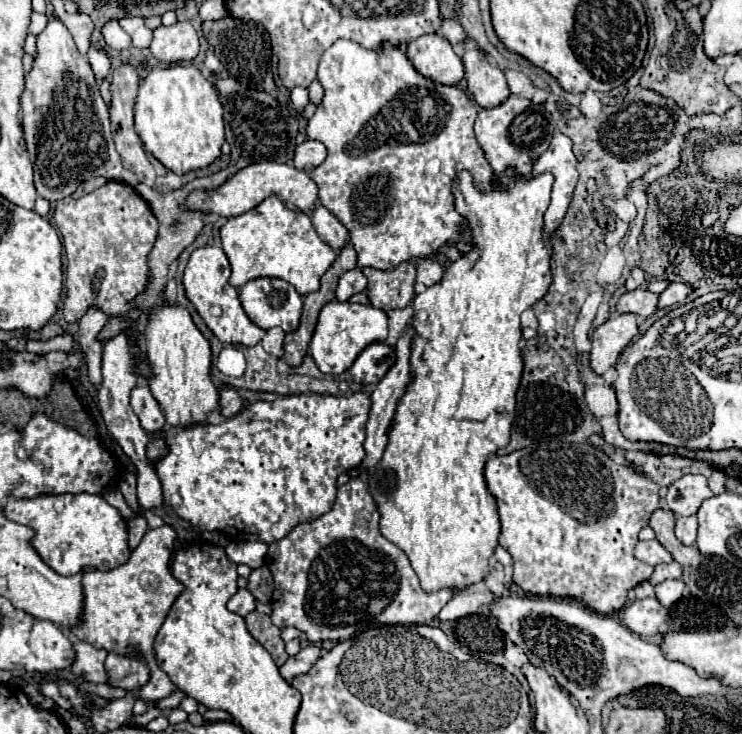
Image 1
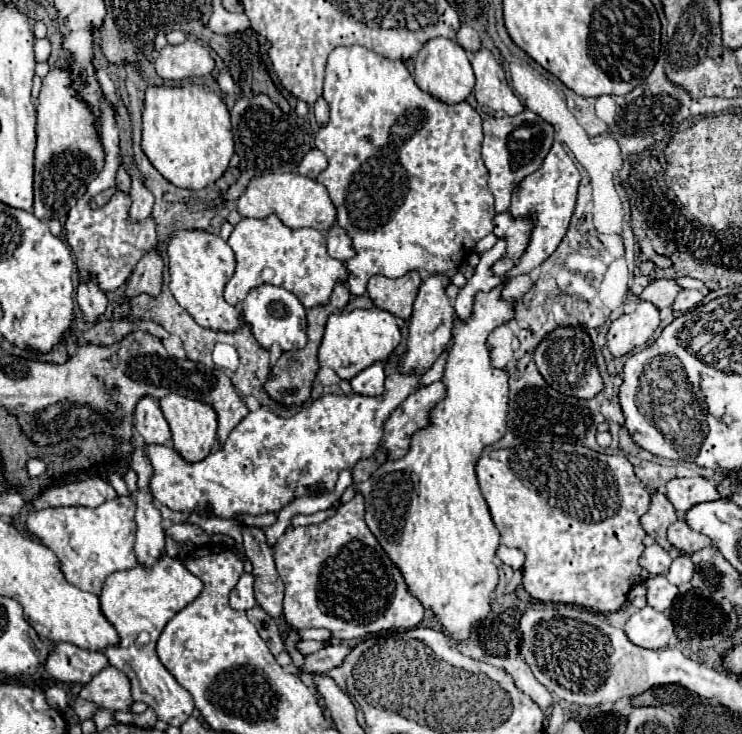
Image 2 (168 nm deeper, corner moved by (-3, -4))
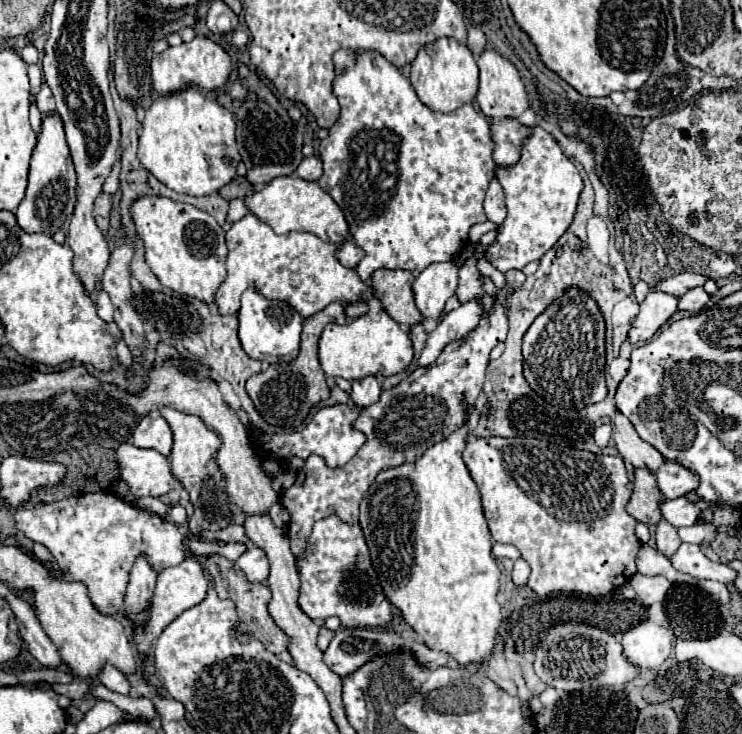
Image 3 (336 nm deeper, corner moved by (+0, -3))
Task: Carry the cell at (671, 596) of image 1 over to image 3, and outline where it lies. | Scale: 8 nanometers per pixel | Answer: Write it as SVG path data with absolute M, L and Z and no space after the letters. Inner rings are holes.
M634 574L630 578L630 584L644 606L652 606L654 602L662 603L672 586L664 576L642 576L642 574Z

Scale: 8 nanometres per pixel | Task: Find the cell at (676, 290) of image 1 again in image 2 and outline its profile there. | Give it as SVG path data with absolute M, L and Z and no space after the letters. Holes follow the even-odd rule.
M683 289L677 297L675 297L675 303L673 303L673 311L691 311L695 309L699 303L703 301L703 293L701 291L693 291L693 289Z

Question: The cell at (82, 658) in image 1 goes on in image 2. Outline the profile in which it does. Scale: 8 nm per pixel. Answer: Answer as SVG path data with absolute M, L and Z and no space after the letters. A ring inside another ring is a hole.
M57 643L53 655L45 661L47 673L63 683L89 683L109 661L101 651L79 649L71 643Z

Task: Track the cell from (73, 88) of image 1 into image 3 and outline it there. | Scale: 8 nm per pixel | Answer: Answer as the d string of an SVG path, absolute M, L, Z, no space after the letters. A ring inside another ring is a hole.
M54 114L54 116L44 118L42 122L42 132L38 136L38 144L30 160L26 196L14 212L16 222L28 234L42 232L46 236L52 236L72 216L74 202L76 202L76 172L74 172L74 164L70 158L70 150L66 146L62 120L58 118L58 114Z

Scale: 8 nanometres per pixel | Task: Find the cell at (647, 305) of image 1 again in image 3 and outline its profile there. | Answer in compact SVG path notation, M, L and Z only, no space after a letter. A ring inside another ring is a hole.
M682 272L682 274L676 274L672 278L666 278L662 280L654 290L662 290L662 292L668 292L668 294L674 294L674 296L684 296L688 290L696 288L696 286L704 286L708 282L706 276L702 274L690 274L690 272Z

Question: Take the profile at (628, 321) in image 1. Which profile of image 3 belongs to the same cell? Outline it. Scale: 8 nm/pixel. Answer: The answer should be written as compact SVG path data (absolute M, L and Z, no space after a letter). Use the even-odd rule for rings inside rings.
M650 292L646 300L640 304L640 314L636 316L628 340L632 344L650 340L656 330L670 320L670 316L678 310L678 298L666 292Z

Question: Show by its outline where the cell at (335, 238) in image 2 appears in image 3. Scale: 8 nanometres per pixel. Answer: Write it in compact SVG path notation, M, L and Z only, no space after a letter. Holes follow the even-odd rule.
M346 240L346 242L338 248L336 256L338 256L338 260L342 262L342 266L346 266L346 268L356 268L358 262L364 258L364 250L358 248L352 240Z

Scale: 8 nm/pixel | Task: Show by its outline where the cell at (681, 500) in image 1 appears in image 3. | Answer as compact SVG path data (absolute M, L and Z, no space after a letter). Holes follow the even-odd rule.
M666 460L656 470L656 482L658 482L662 496L668 500L680 498L698 486L698 480L690 470L686 470L684 466L680 466L676 462L670 462L670 460Z

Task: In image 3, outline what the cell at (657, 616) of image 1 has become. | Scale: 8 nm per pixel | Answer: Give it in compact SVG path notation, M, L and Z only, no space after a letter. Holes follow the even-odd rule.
M644 620L622 636L622 654L638 670L658 668L672 652L670 632L652 620Z

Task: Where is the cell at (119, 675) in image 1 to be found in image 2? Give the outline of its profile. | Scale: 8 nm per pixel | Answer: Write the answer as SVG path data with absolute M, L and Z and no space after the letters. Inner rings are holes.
M105 667L91 683L79 693L83 699L97 703L103 709L113 711L131 711L131 681L117 667Z

